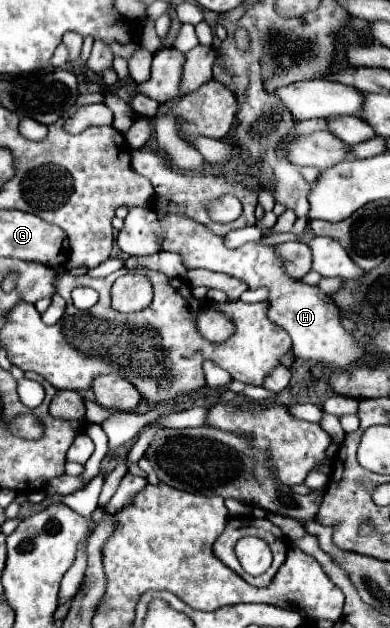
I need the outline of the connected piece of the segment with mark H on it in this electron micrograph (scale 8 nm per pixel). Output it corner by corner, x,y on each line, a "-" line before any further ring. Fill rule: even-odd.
131,207
129,209
129,215
125,217
125,225
117,235
117,245
127,255
153,255
153,253
159,253
159,251
179,253
181,259
183,259
185,269
209,269
209,271
215,271
215,273
225,273
225,275
231,275
231,277
237,277
241,281
245,281
249,289
265,287
269,291
267,299
263,301
267,305
267,315
269,315
269,319
273,323
277,323
279,327
283,327
291,335
295,357
311,359
315,363
335,365
335,369
345,369
345,367
357,363
359,359
365,359
365,349
359,347
359,343
341,327
339,309
335,307
331,297
327,297
319,287
311,287
311,285
305,285
305,283
289,277
285,273
283,259
275,253
273,245
265,245
261,241
249,241
243,247
229,249
225,245
225,237
223,235
213,233
205,225
199,225
195,219
191,219
191,217
183,215
183,213
169,213
169,215
157,217
157,213
151,207

